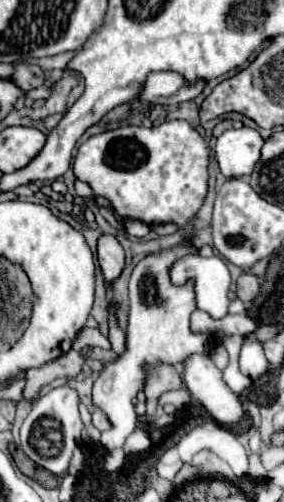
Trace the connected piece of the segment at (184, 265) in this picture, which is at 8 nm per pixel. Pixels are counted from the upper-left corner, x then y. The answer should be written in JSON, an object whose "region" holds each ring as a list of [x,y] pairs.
{"region":[[[199,254],[185,256],[171,268],[171,280],[173,284],[183,284],[189,278],[195,280],[197,308],[215,320],[225,318],[229,314],[227,292],[231,286],[225,260],[219,256],[203,258]]]}

